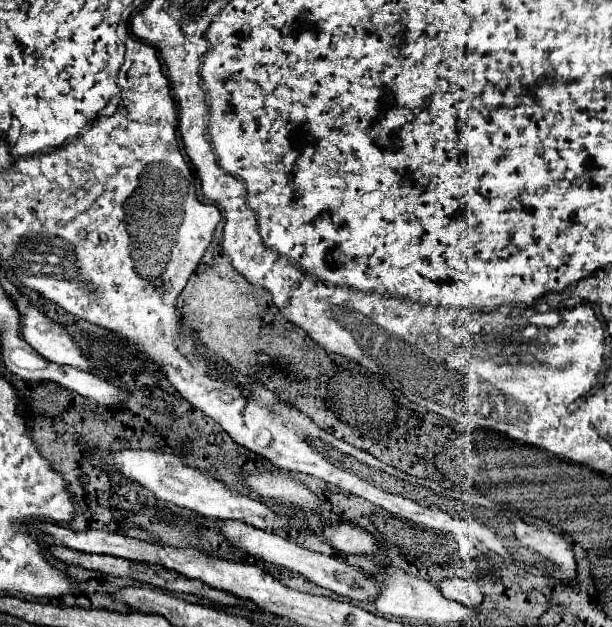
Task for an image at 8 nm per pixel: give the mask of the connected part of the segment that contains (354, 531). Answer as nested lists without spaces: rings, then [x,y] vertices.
[[[351,523],[323,529],[321,535],[325,541],[329,541],[335,549],[343,553],[377,553],[379,551],[375,539],[369,533],[353,527]]]

